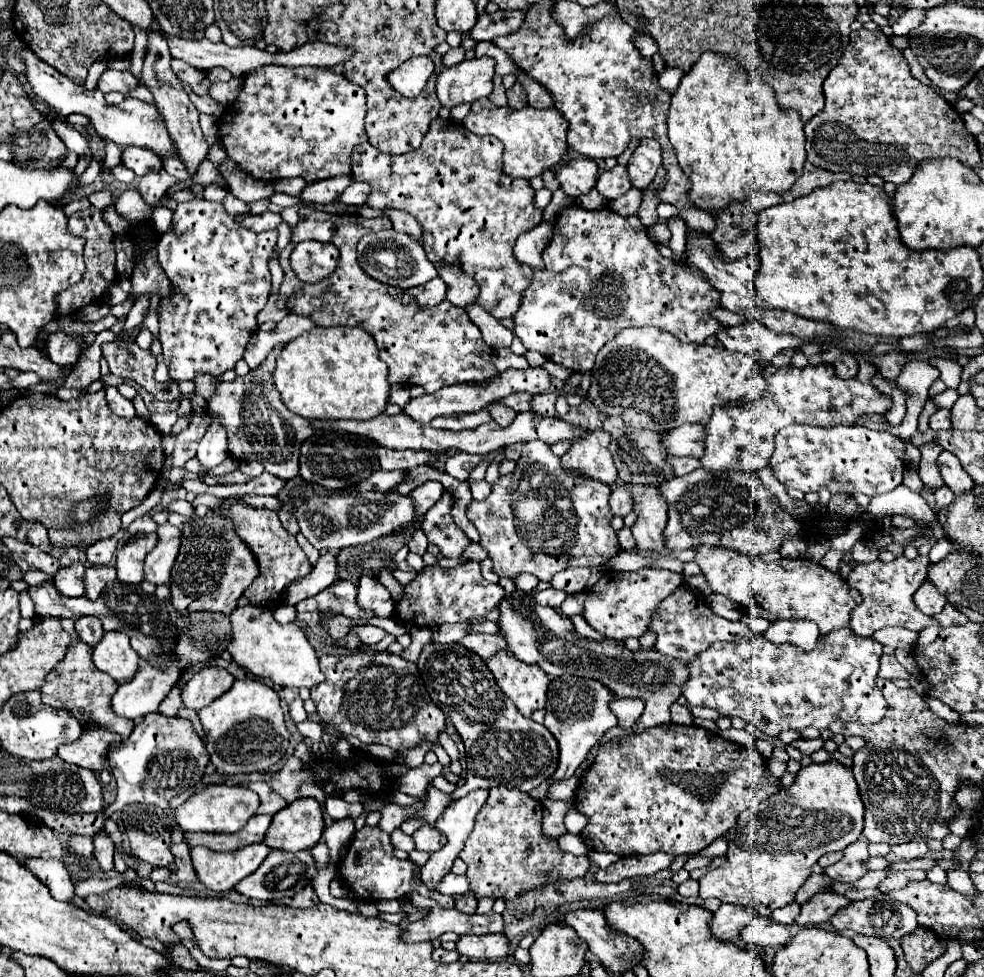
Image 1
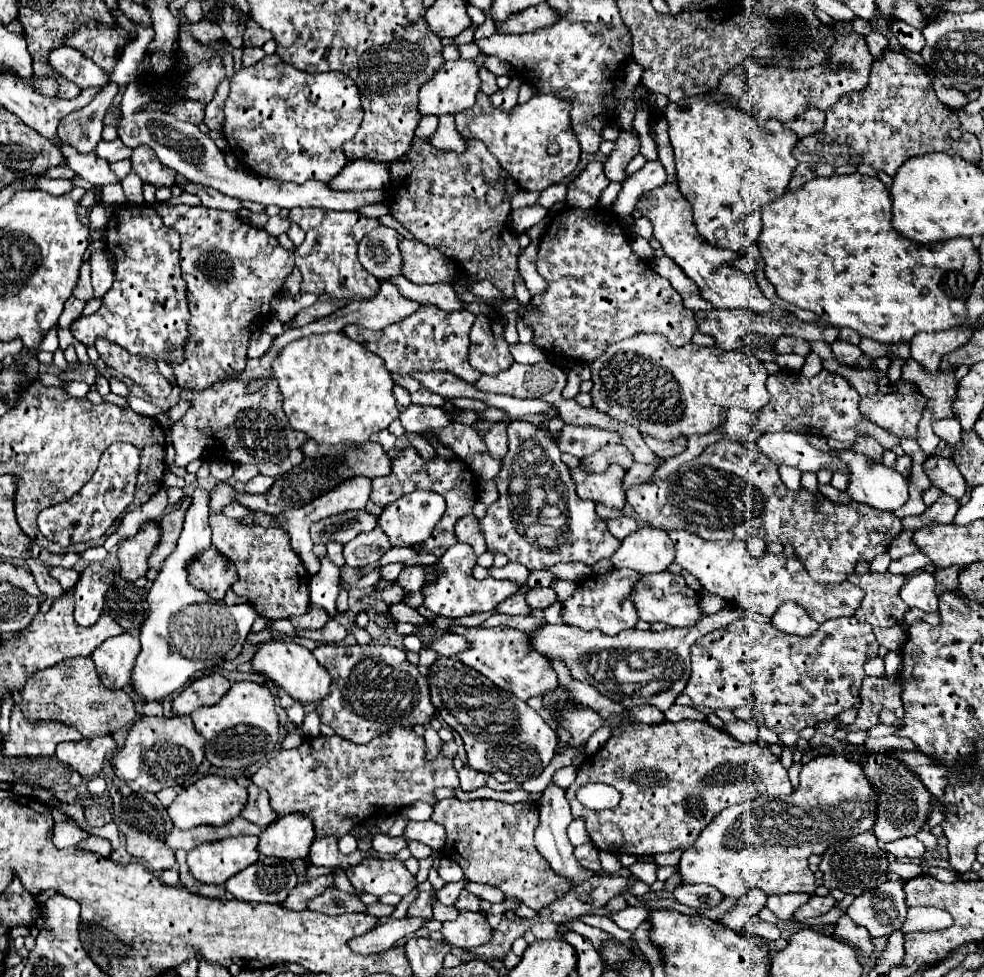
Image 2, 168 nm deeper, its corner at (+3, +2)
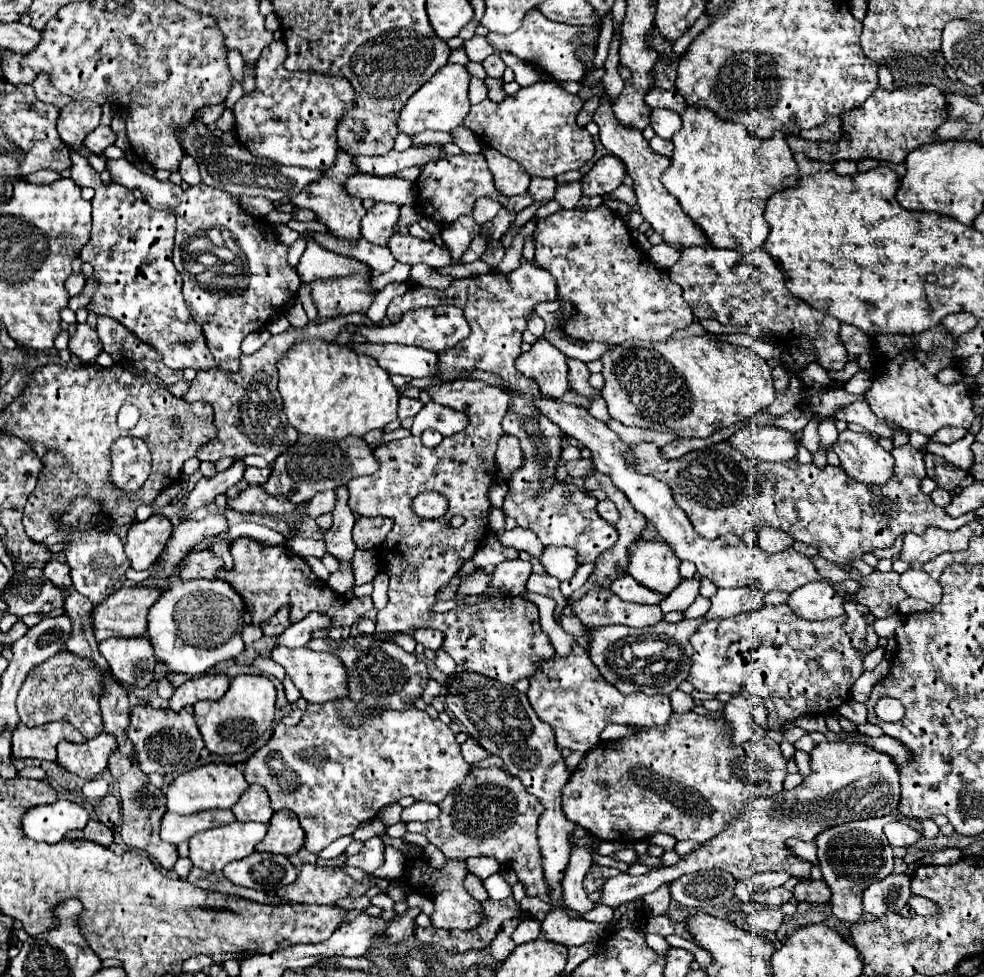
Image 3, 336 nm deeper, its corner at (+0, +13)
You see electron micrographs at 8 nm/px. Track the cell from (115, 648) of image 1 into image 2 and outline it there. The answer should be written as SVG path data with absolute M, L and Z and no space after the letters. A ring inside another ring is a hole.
M132 633L106 639L94 653L92 661L102 683L108 689L122 689L130 683L130 671L140 653L140 641Z

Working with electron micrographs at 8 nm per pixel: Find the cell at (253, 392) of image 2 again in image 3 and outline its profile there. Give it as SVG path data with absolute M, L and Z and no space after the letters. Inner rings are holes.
M349 314L349 316L339 316L339 318L331 318L331 320L321 320L317 318L317 322L309 322L307 328L297 330L297 328L289 328L283 334L271 336L265 346L261 350L257 350L255 354L249 356L241 356L241 368L235 376L231 376L231 372L219 372L219 370L199 370L195 380L191 382L191 388L187 390L187 394L183 396L187 402L193 400L205 400L213 406L215 410L215 426L217 426L217 440L209 442L203 446L203 450L197 454L197 458L201 462L217 462L221 458L245 458L249 454L259 454L263 456L269 464L275 462L275 458L285 452L291 444L295 444L295 440L299 438L299 434L295 432L295 428L291 428L287 424L287 416L283 416L283 400L277 392L277 372L275 372L275 362L297 342L303 340L325 340L331 342L337 338L337 334L341 330L345 330L345 324L355 324L355 326L380 326L369 320L365 314Z

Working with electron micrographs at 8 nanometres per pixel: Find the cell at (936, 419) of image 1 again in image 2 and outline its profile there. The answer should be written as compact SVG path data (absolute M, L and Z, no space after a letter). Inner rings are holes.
M946 417L946 419L936 419L932 423L932 429L938 437L946 439L948 445L954 445L960 441L960 433L962 433L962 427L958 423L956 417Z

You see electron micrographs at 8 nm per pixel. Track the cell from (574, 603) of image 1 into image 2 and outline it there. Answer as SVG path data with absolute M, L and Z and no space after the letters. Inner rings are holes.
M560 579L560 581L556 581L556 583L552 585L552 589L556 591L558 601L560 601L560 603L564 603L564 599L570 599L570 597L572 597L572 591L576 591L576 583Z

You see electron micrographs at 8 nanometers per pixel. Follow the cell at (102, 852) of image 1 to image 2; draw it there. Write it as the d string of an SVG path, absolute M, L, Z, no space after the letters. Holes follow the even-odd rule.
M90 835L88 839L84 839L84 843L78 845L80 849L86 849L86 851L92 851L92 853L98 853L102 857L108 857L110 855L110 841L108 839L102 839L98 835Z

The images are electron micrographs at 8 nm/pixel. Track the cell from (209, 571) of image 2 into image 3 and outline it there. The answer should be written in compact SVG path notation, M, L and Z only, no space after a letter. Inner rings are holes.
M197 550L179 566L181 580L197 580L197 578L215 578L215 572L223 568L223 560L217 558L209 550Z

